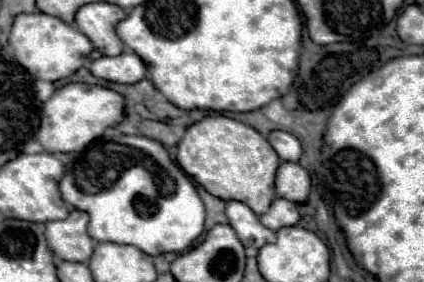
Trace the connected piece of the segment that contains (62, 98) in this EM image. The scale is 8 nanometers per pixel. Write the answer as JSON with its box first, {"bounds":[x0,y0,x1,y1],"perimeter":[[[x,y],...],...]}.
{"bounds":[38,83,124,153],"perimeter":[[[68,83],[48,99],[42,107],[38,143],[48,153],[72,153],[82,151],[90,141],[102,135],[104,129],[124,119],[124,99],[112,89],[86,83]]]}

